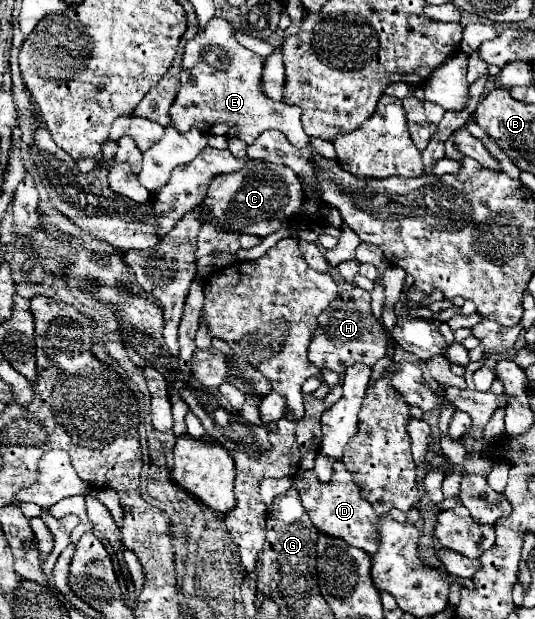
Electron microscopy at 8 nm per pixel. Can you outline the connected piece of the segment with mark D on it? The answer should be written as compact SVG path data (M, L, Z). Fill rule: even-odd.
M342 460L334 462L334 476L328 484L320 484L312 470L306 470L302 480L298 482L298 490L302 496L302 504L310 514L312 524L330 536L338 536L356 548L364 548L368 554L374 554L380 546L380 516L372 510L372 506L360 496L360 488L350 480L350 474L344 468Z

